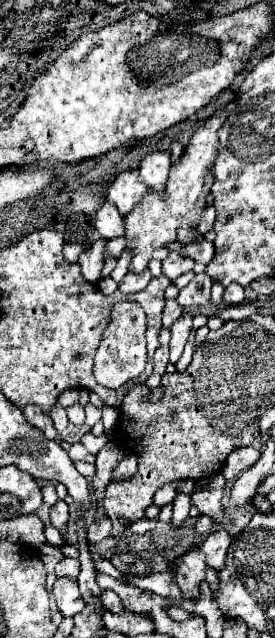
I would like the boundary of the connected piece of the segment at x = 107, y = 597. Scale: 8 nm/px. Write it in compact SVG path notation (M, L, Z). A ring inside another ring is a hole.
M102 590L101 601L110 612L120 613L125 610L121 599L112 590Z

